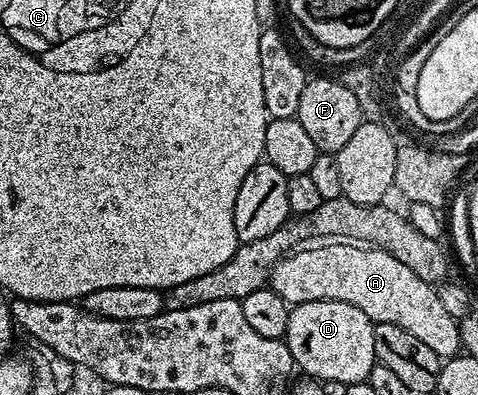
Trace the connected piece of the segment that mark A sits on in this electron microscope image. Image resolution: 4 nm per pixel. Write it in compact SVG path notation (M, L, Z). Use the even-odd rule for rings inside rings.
M327 240L322 244L311 244L306 248L296 249L271 269L269 289L277 292L277 296L281 296L289 304L300 302L353 304L353 308L361 308L361 312L365 312L365 316L369 316L374 323L388 322L397 324L397 328L405 328L405 332L417 336L417 340L422 340L427 347L433 348L433 352L437 352L437 356L444 360L456 357L461 350L459 322L445 308L445 304L441 304L438 289L432 283L421 280L421 276L417 276L413 268L401 264L397 256L370 244L356 244L351 240Z

